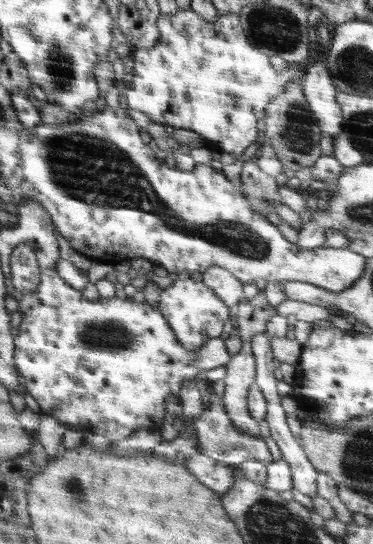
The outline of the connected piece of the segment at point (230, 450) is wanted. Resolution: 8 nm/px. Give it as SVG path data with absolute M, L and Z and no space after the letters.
M211 382L207 385L207 390L209 392L209 402L211 403L209 404L209 410L188 424L194 430L200 452L218 463L229 466L239 466L251 459L264 462L266 466L273 461L269 447L263 438L245 434L236 427L236 424L225 412L223 400L214 394Z

